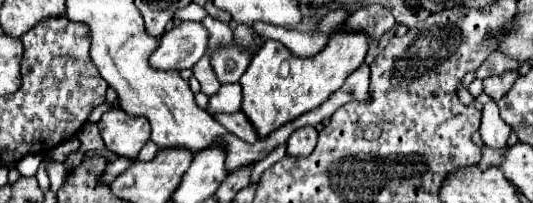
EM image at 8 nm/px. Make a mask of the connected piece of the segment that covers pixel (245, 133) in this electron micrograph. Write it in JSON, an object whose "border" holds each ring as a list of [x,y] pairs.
{"border":[[[234,112],[234,114],[216,114],[214,116],[230,134],[238,136],[244,142],[256,142],[258,134],[254,132],[254,124],[250,124],[250,120],[246,120],[246,116],[242,116],[242,112]]]}

